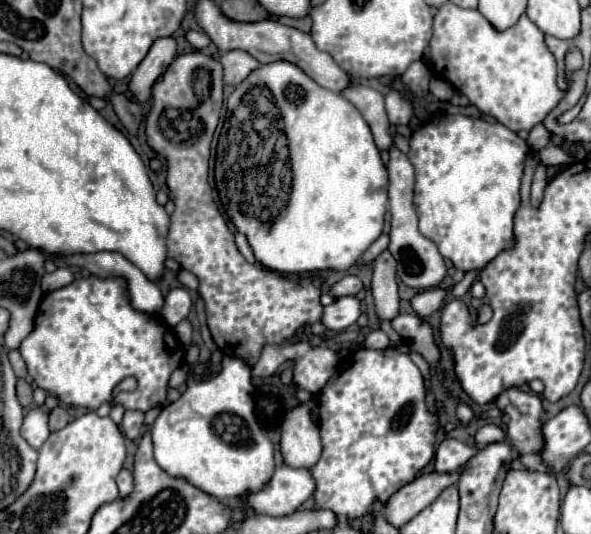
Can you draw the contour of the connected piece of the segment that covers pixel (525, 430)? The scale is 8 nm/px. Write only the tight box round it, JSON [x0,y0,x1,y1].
[498,387,546,471]

